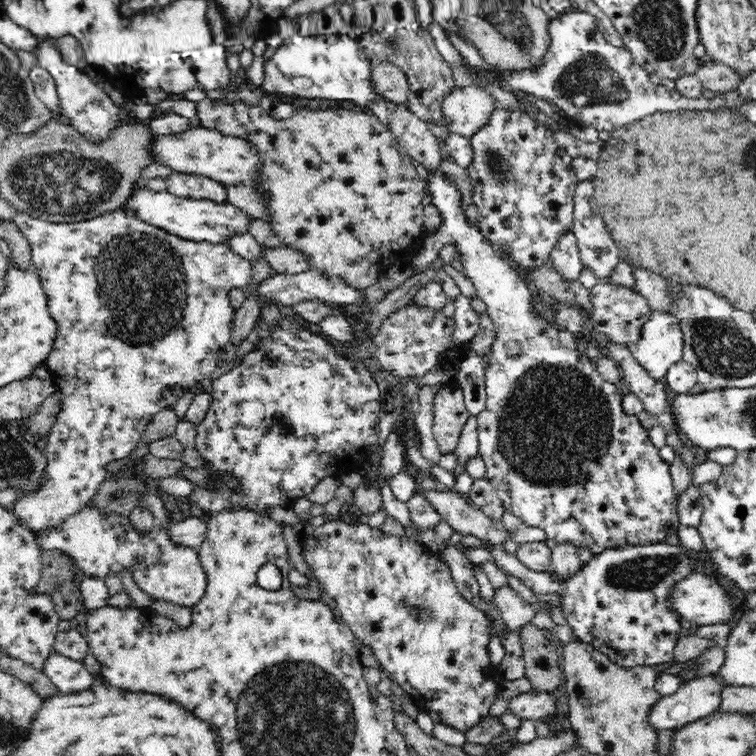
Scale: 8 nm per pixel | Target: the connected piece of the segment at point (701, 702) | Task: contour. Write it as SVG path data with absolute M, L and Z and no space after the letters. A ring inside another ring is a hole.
M706 675L705 677L681 683L674 694L658 696L658 700L650 706L650 710L648 710L648 714L646 714L646 718L644 718L643 722L646 723L652 731L657 733L658 731L672 731L685 724L690 724L695 720L702 719L714 713L714 710L718 708L720 688L722 687L722 683L718 683L712 675Z

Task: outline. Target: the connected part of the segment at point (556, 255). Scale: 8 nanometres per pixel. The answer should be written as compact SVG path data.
M573 233L565 234L558 241L557 246L551 252L549 264L560 274L560 278L566 284L578 281L583 268L578 249L576 249L576 239Z

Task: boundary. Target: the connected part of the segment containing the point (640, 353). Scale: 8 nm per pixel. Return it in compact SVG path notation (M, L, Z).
M652 310L642 324L635 360L658 381L666 377L670 366L682 361L684 356L684 331L681 318L672 312Z

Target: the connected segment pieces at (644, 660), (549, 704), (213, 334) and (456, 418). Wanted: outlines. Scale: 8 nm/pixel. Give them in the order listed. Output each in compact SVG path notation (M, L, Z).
M658 543L649 547L626 547L623 549L610 549L599 554L584 564L581 569L565 585L552 581L552 575L544 572L530 570L514 554L507 552L503 544L490 545L492 563L502 574L514 576L521 580L534 593L558 593L563 596L561 600L562 614L567 619L575 634L583 643L590 644L600 654L608 655L612 662L630 668L637 666L654 667L664 662L675 660L675 647L680 631L680 615L675 615L666 607L666 590L670 584L680 580L691 572L691 563L694 555L686 549Z
M533 691L513 697L506 711L522 721L533 720L542 716L552 716L555 712L555 703L556 699L550 692Z
M116 209L110 211L108 214L100 215L99 217L94 217L92 220L81 220L73 223L56 223L54 221L42 220L39 218L34 218L34 216L30 214L26 214L25 212L18 212L14 214L14 217L10 219L16 227L18 227L18 231L22 233L22 236L26 238L28 241L28 245L30 245L30 254L33 262L32 268L36 271L36 275L38 275L38 281L40 281L40 286L44 291L44 295L46 295L46 308L48 309L48 315L50 315L50 319L54 321L54 340L52 340L51 350L47 353L47 358L44 364L47 366L48 371L51 373L51 378L53 378L54 385L58 390L62 390L62 393L66 395L63 401L63 412L58 414L58 424L52 428L52 432L47 437L46 445L45 445L45 453L48 455L49 463L47 468L47 478L49 481L45 484L46 488L40 492L40 494L34 494L34 496L24 496L20 497L17 501L14 501L8 511L10 514L14 515L15 519L18 519L18 522L22 522L23 526L26 527L26 530L30 531L30 534L34 535L34 538L41 539L42 537L47 537L50 531L57 531L62 524L66 522L69 518L72 518L90 505L92 498L96 495L96 492L101 488L101 484L104 484L106 480L106 476L108 476L108 464L110 462L114 462L114 460L122 460L122 458L128 458L134 450L136 450L136 446L142 442L142 437L148 432L148 424L152 422L152 418L158 414L158 412L162 412L164 409L172 409L172 406L178 402L180 398L182 398L182 390L184 388L190 388L192 384L196 386L196 382L198 383L208 383L212 376L214 376L214 372L216 372L216 368L220 366L220 356L222 356L222 352L224 352L226 345L230 342L230 334L232 334L232 323L234 320L235 310L231 306L229 292L233 288L246 288L250 284L252 284L254 280L254 269L251 260L248 260L244 256L240 256L238 253L235 253L231 247L229 247L225 242L220 244L212 244L211 242L206 242L204 240L194 241L194 240L184 240L178 238L177 236L171 235L170 233L162 230L160 228L152 227L138 219L126 214L122 213L120 209Z
M458 383L441 387L441 393L435 398L434 415L436 416L434 416L433 435L443 455L455 455L470 416L463 401L463 391L458 387Z

